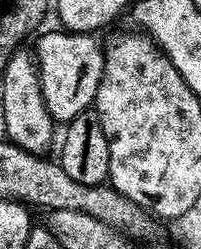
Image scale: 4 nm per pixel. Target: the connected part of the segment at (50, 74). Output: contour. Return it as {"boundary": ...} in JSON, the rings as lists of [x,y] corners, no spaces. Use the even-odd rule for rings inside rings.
{"boundary":[[[60,32],[43,34],[37,41],[35,56],[47,111],[54,122],[67,123],[96,102],[97,88],[105,66],[105,49],[93,33]]]}

